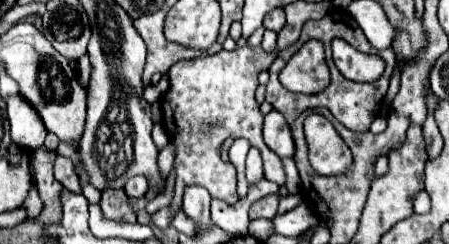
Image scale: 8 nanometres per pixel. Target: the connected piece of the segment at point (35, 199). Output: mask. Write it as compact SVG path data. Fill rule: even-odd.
M35 186L29 190L29 196L25 198L25 202L23 202L21 208L27 210L27 220L35 220L35 218L41 214L41 210L43 210L43 200L39 198L39 192L37 192Z

